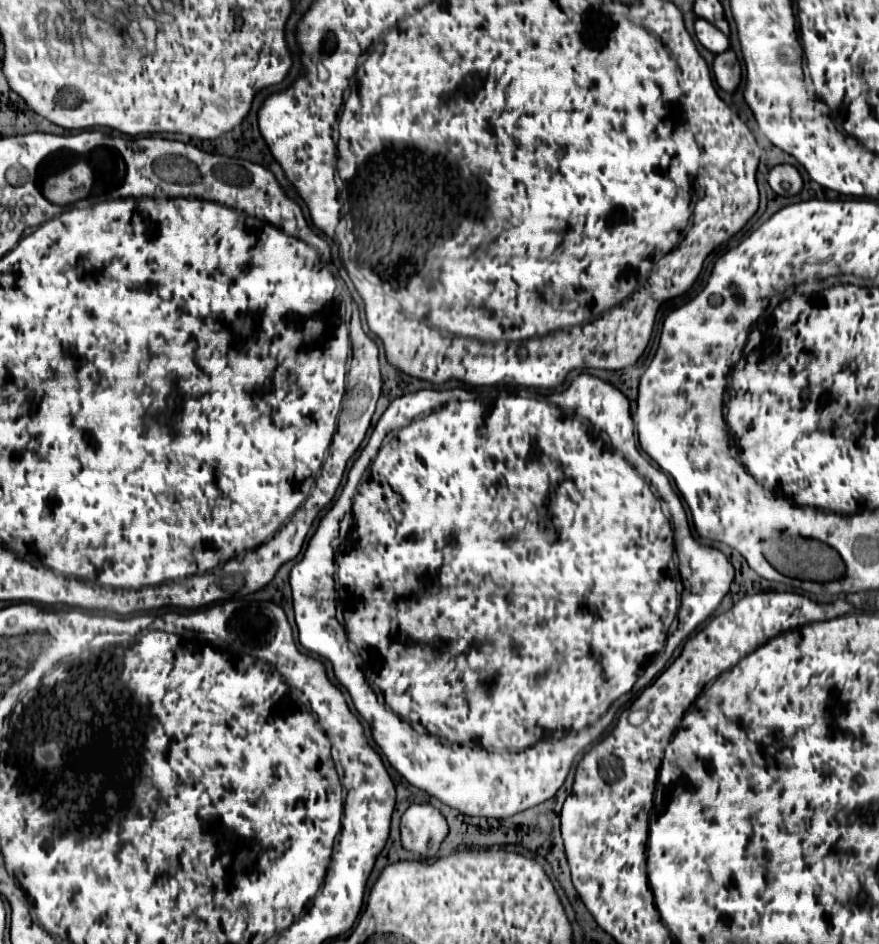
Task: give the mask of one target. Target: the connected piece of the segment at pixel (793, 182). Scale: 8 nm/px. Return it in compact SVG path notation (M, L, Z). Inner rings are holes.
M776 165L770 173L768 173L768 183L770 187L778 193L778 195L796 195L802 189L802 177L800 171L794 165ZM782 181L790 183L790 189L782 189Z

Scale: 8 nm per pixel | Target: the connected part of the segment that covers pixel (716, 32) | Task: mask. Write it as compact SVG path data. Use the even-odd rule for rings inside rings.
M696 19L696 37L714 55L730 49L730 39L720 29L716 29L712 23L704 19Z

